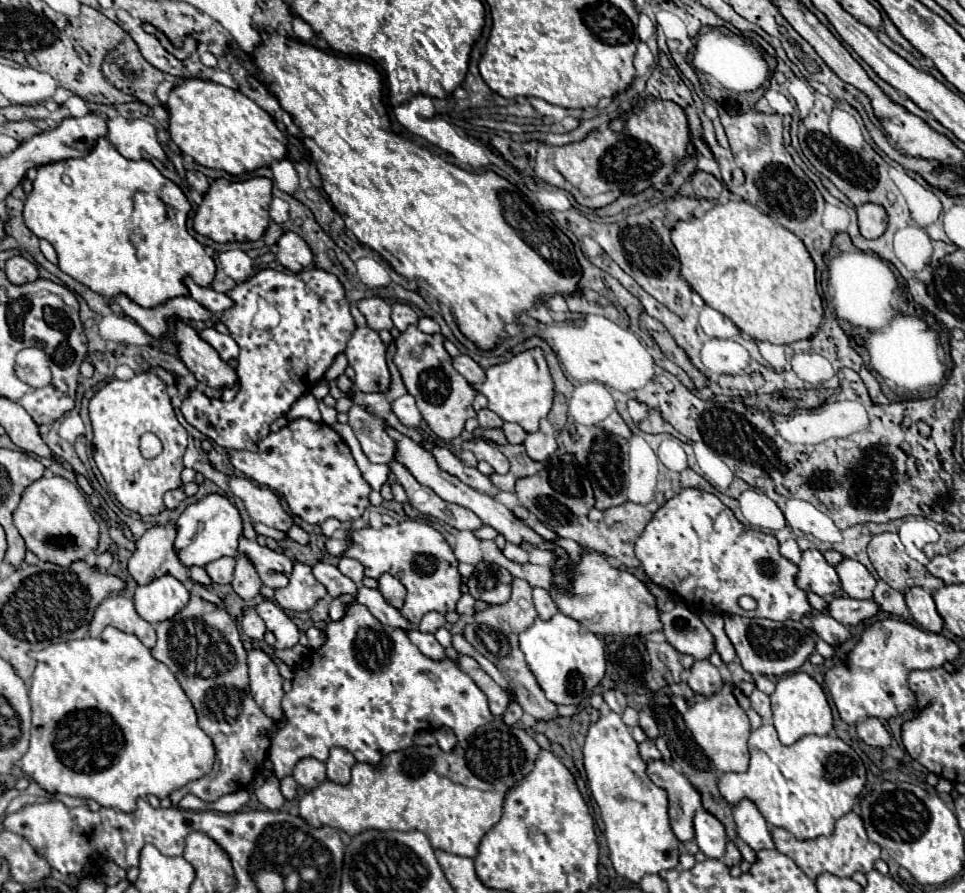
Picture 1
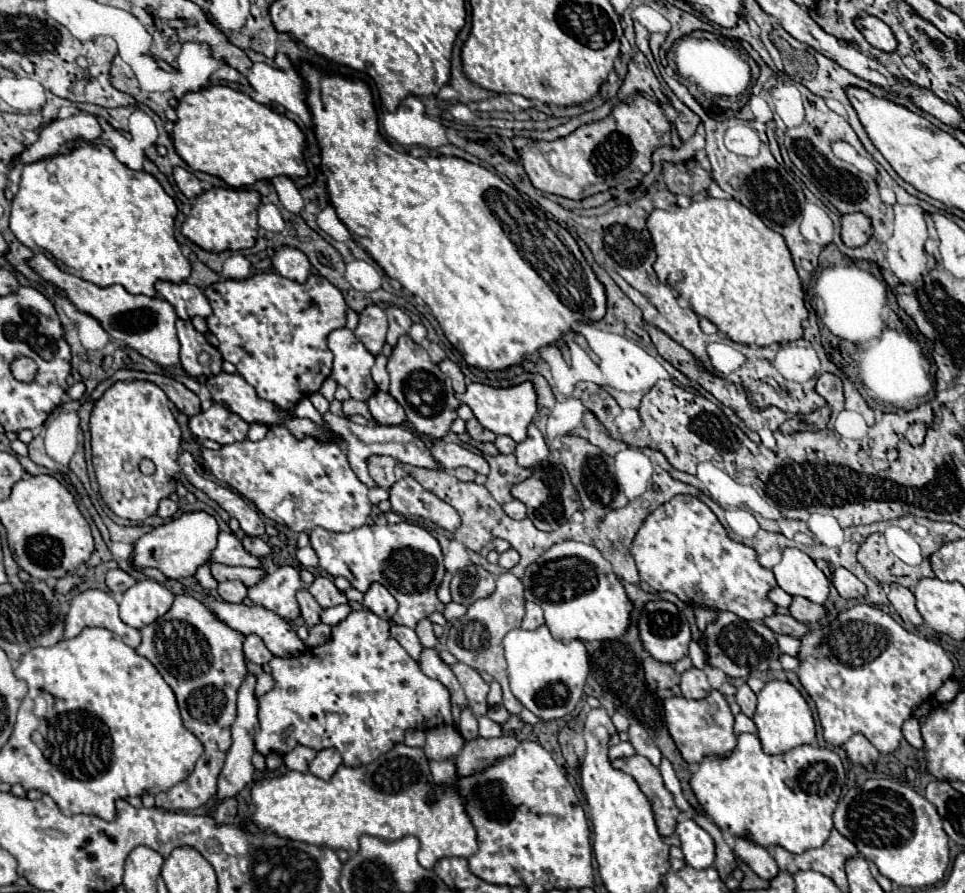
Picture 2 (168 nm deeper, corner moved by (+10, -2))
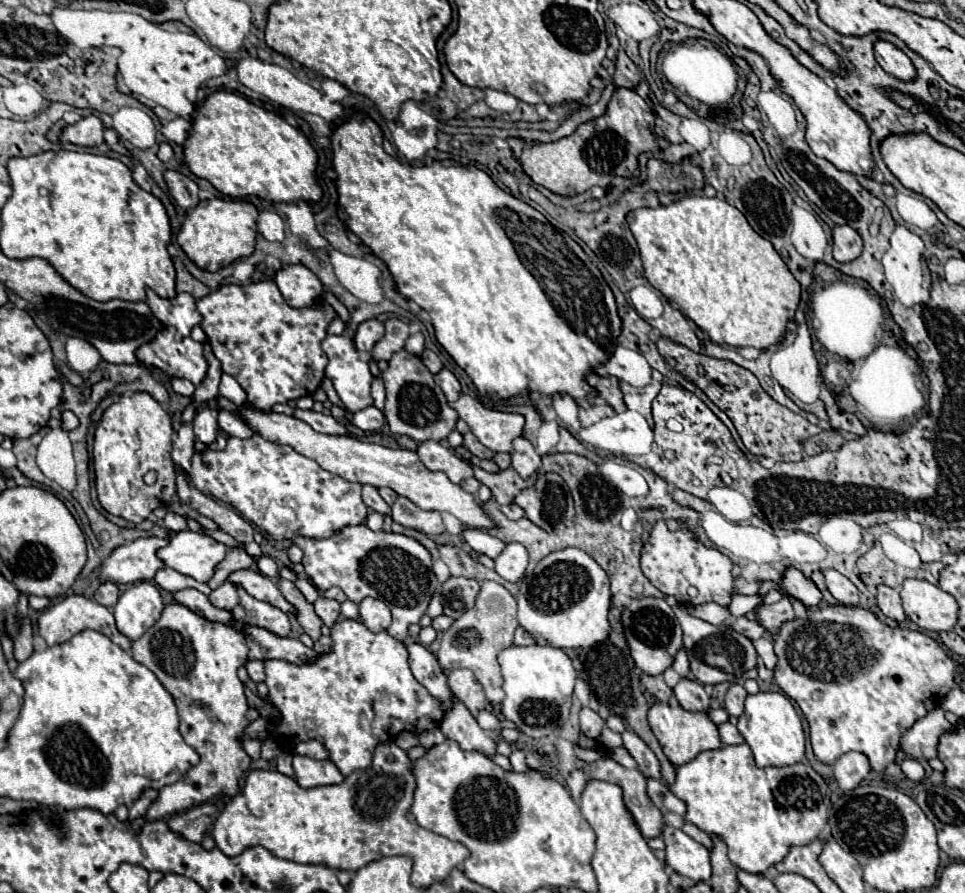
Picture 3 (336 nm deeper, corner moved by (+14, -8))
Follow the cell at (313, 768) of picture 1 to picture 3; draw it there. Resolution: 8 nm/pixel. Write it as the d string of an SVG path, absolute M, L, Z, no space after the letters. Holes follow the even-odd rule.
M317 740L299 742L299 744L295 746L295 754L299 754L299 756L309 756L309 758L315 758L315 760L325 760L325 758L327 758L327 752L325 752L323 744L317 742Z

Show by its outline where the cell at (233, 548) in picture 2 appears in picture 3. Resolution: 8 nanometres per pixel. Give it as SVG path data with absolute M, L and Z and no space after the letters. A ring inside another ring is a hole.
M185 530L173 534L171 542L161 548L157 556L165 566L191 576L197 582L207 582L215 574L217 564L227 556L227 548L211 536Z

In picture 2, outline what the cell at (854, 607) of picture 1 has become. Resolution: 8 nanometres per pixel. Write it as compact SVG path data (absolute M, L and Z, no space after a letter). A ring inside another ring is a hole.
M793 596L793 602L789 606L789 614L803 624L815 624L825 616L825 608L821 604L809 602L807 598Z

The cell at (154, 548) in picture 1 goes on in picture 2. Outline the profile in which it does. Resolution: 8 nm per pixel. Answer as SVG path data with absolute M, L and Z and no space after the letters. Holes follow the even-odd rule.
M109 570L105 584L113 594L123 594L125 590L129 590L135 584L135 578L123 570Z

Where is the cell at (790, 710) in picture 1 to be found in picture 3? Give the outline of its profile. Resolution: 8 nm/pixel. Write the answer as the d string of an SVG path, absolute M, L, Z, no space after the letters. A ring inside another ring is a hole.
M759 692L747 696L745 714L739 720L745 742L751 746L757 766L789 766L803 760L805 754L805 732L801 718L791 700L781 692Z

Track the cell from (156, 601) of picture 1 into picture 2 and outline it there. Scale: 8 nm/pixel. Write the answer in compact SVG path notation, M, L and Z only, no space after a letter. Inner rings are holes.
M139 580L121 600L121 620L133 628L143 628L161 618L173 604L173 594L155 580Z

